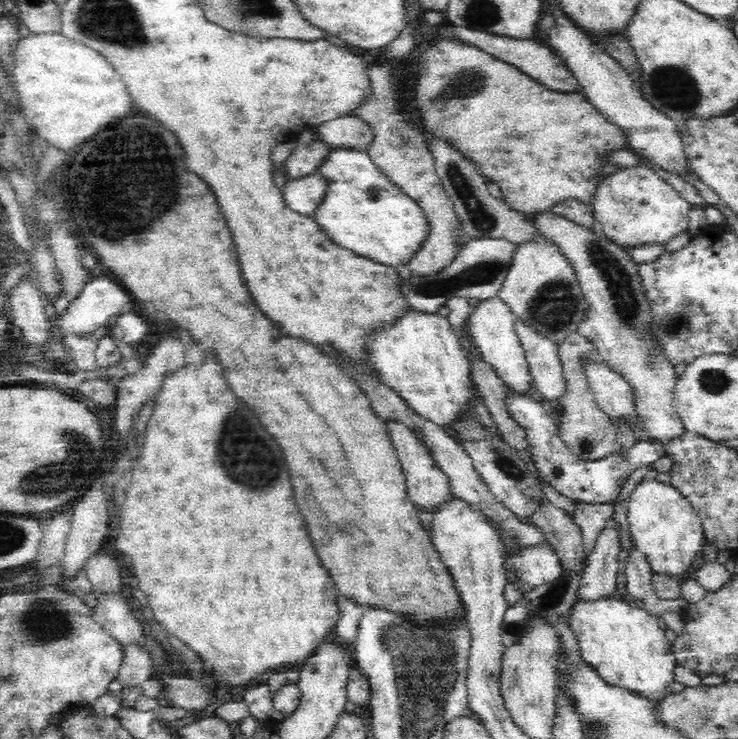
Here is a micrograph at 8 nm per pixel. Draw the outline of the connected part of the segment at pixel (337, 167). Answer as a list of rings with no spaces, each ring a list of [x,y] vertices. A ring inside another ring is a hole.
[[[334,148],[330,158],[322,164],[321,172],[330,183],[322,204],[319,204],[314,214],[316,222],[323,231],[342,248],[355,252],[358,256],[366,257],[374,262],[391,267],[406,266],[417,255],[426,240],[429,239],[430,219],[423,208],[385,172],[380,169],[366,151],[353,151]]]

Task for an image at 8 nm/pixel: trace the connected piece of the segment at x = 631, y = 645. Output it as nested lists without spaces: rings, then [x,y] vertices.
[[[612,596],[603,601],[576,605],[571,612],[571,622],[580,641],[583,660],[588,663],[594,674],[600,676],[608,685],[624,688],[642,699],[655,703],[672,693],[669,692],[669,686],[676,680],[675,668],[678,661],[671,653],[671,642],[666,639],[664,631],[656,623],[654,614],[628,604],[618,596]]]

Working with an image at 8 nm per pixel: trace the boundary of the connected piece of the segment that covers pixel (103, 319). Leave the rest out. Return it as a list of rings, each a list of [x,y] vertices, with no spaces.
[[[94,272],[78,300],[74,304],[70,304],[60,320],[56,320],[57,327],[55,329],[56,331],[63,329],[76,335],[79,332],[100,333],[109,318],[124,312],[124,310],[131,310],[134,302],[136,302],[135,297],[124,286],[118,284],[118,281],[115,282],[100,272]]]

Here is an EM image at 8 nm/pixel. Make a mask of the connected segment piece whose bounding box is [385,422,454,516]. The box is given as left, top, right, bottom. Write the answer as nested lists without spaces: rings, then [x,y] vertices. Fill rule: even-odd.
[[[387,422],[385,425],[388,438],[394,447],[396,458],[405,476],[407,497],[420,511],[428,512],[432,516],[440,512],[440,508],[450,504],[450,500],[454,498],[448,476],[438,468],[426,445],[420,443],[420,440],[416,438],[416,435],[412,435],[408,427],[396,422]]]

